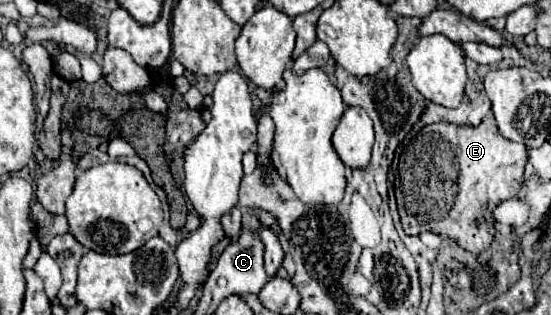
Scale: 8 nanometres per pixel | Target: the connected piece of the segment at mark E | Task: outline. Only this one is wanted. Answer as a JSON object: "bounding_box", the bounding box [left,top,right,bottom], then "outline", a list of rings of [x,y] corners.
{"bounding_box":[394,112,528,254],"outline":[[[492,112],[476,128],[454,126],[448,122],[424,126],[404,148],[394,178],[394,192],[396,192],[396,202],[398,202],[398,212],[400,212],[404,232],[408,236],[418,236],[420,230],[428,230],[454,240],[456,244],[460,244],[464,250],[472,254],[484,252],[492,244],[496,234],[492,210],[500,202],[518,196],[520,184],[524,182],[526,162],[528,162],[526,146],[520,142],[506,140],[498,132]]]}

